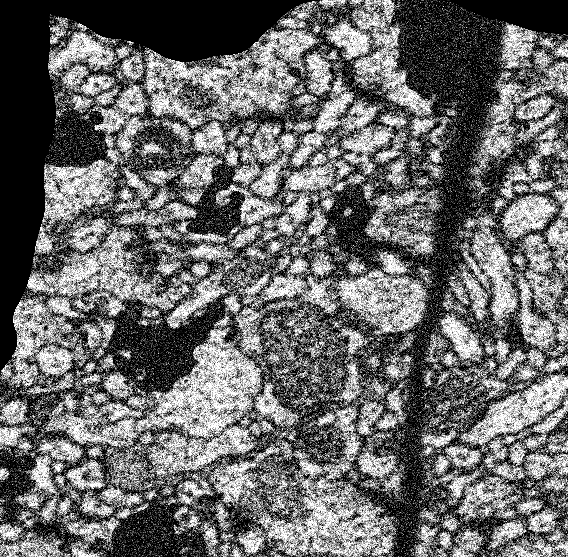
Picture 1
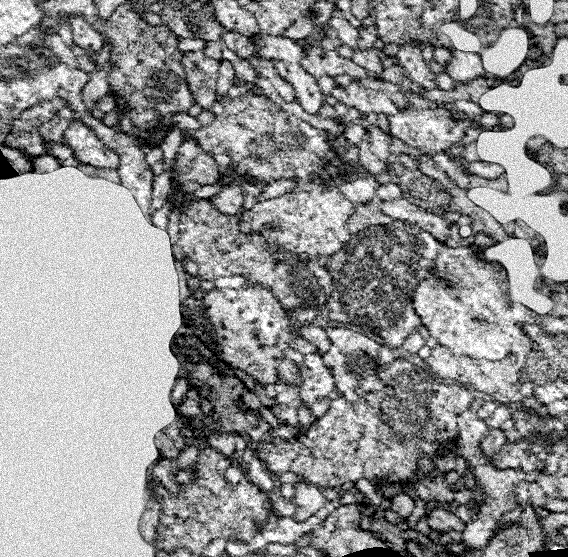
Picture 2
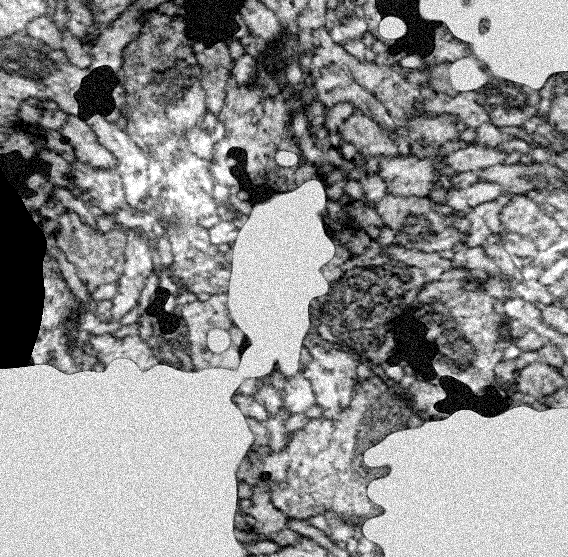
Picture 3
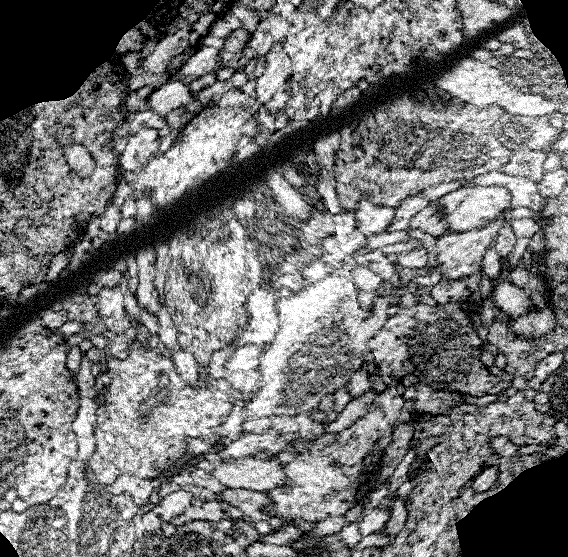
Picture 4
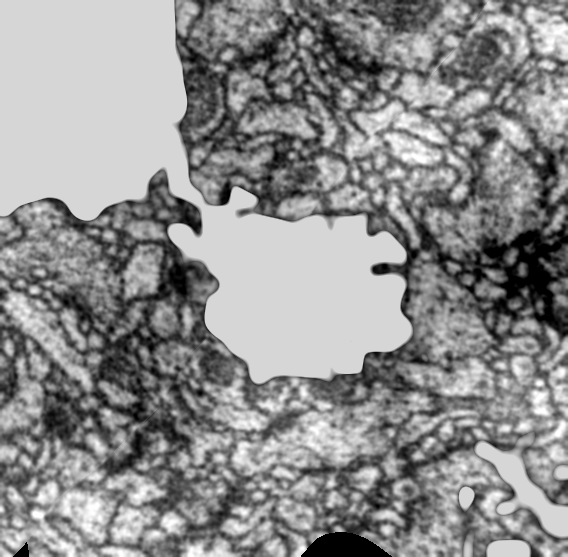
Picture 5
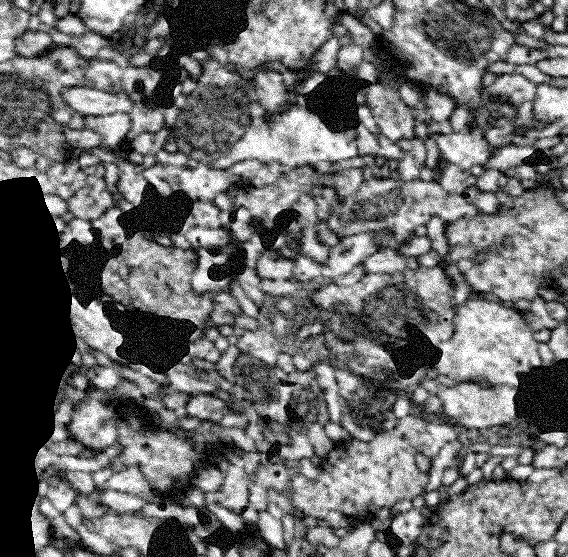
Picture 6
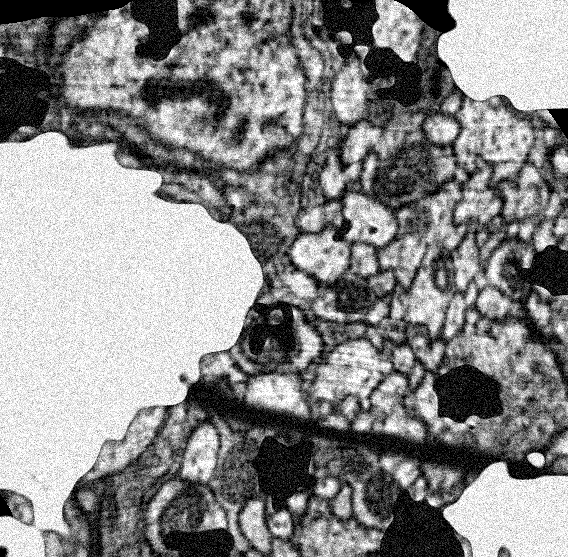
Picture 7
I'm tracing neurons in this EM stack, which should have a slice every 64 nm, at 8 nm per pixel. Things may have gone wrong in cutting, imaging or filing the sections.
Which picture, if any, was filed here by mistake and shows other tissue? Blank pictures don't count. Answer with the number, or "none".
7

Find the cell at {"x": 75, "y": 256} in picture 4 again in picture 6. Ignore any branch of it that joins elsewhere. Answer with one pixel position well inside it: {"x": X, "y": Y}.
{"x": 488, "y": 469}

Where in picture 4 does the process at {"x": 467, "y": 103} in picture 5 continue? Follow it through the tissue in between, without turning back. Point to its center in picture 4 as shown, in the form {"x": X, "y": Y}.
{"x": 172, "y": 505}

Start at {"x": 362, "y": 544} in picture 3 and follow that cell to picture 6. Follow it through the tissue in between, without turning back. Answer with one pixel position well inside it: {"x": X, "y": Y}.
{"x": 406, "y": 527}

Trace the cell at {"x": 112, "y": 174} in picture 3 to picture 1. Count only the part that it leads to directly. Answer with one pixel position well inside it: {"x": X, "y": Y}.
{"x": 536, "y": 253}

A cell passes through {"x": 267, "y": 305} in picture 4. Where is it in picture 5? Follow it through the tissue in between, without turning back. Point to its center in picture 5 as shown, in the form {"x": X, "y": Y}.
{"x": 353, "y": 198}

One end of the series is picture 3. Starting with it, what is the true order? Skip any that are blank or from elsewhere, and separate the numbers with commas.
3, 2, 1, 5, 6, 4

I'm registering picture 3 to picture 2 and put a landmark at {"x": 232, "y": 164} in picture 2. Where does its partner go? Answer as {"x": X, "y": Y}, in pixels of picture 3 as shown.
{"x": 227, "y": 198}

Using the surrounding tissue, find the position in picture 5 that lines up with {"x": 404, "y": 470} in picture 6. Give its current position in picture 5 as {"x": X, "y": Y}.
{"x": 367, "y": 431}

